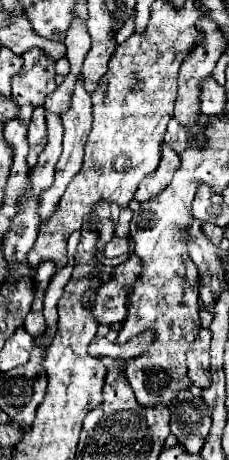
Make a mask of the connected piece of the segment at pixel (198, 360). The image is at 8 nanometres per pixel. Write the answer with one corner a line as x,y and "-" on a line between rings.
201,328
195,340
189,346
187,352
187,366
189,366
189,378
195,386
207,388
211,386
210,374
210,342
211,332

